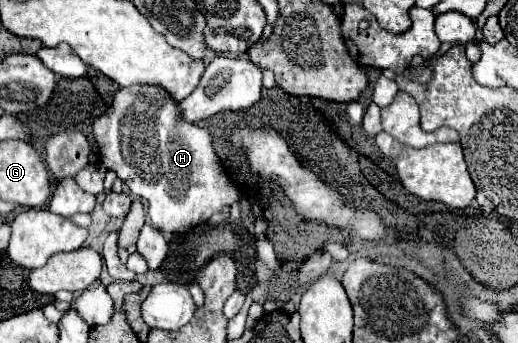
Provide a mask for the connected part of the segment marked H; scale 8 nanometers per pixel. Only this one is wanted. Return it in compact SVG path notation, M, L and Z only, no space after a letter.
M132 86L130 90L118 90L110 108L94 120L94 138L102 154L102 164L114 170L118 178L128 184L132 194L148 200L148 214L154 228L166 232L184 232L210 220L216 212L238 200L238 188L228 180L212 148L210 132L188 122L178 122L176 110L178 104L172 102L164 90L156 90L154 86Z

